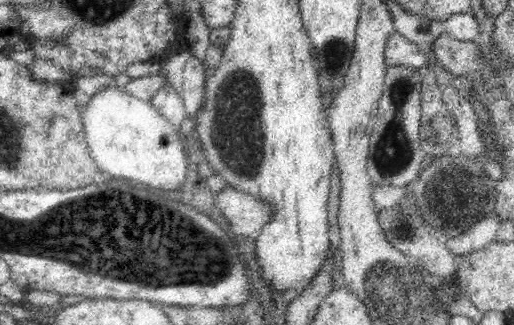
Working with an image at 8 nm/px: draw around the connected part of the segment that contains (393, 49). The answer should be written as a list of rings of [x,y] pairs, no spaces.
[[[399,32],[391,34],[385,47],[385,67],[399,65],[422,68],[427,64],[427,54],[421,52],[415,43],[409,42]]]

